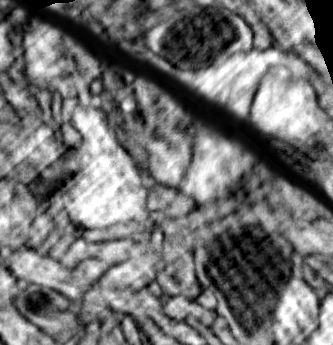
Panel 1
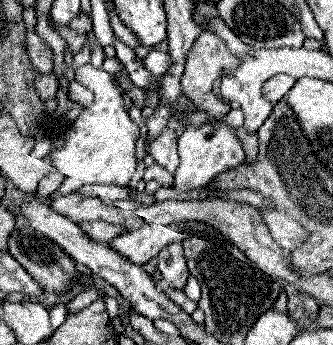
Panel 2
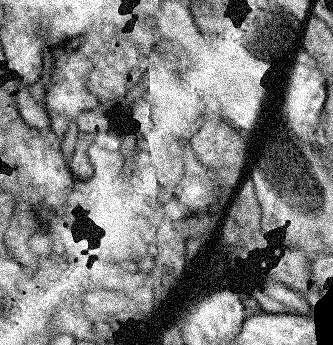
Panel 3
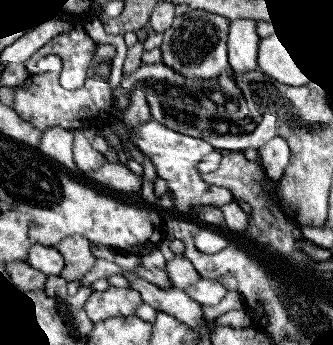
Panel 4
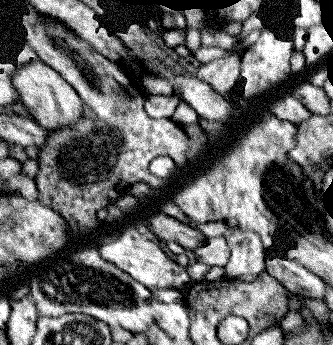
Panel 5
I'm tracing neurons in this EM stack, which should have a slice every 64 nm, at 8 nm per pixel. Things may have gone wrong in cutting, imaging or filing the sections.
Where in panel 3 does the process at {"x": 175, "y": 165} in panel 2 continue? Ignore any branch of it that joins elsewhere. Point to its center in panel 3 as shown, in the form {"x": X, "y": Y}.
{"x": 165, "y": 155}

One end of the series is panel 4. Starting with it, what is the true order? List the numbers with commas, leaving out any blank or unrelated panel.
4, 5, 3, 1, 2

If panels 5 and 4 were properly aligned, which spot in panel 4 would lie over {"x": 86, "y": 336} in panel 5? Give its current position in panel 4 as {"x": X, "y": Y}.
{"x": 182, "y": 47}

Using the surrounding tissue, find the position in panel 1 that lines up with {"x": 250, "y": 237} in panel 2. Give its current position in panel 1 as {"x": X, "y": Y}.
{"x": 282, "y": 226}

